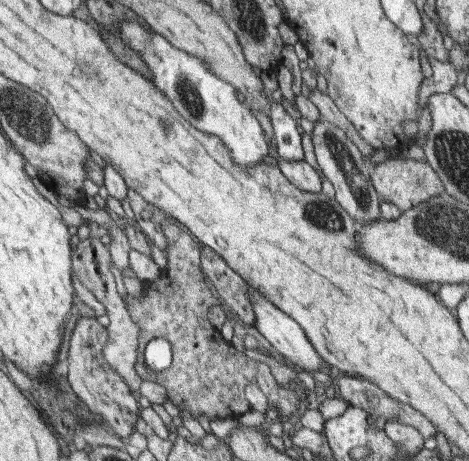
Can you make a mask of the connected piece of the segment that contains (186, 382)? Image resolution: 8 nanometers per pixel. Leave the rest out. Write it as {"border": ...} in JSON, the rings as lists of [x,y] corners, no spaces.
{"border":[[[164,221],[162,231],[166,236],[167,246],[164,254],[167,259],[165,269],[161,270],[161,276],[156,281],[143,281],[142,296],[138,299],[132,296],[127,297],[127,310],[131,315],[134,325],[139,327],[138,339],[144,339],[140,335],[146,335],[148,341],[163,338],[171,343],[173,360],[168,369],[157,371],[154,375],[146,373],[144,363],[136,363],[135,370],[144,381],[154,381],[166,388],[167,399],[170,399],[180,411],[188,411],[190,415],[206,415],[209,420],[216,418],[234,417],[237,418],[246,411],[251,411],[251,405],[244,396],[244,387],[254,383],[262,390],[268,398],[268,409],[279,407],[282,419],[288,420],[288,413],[293,413],[294,405],[290,405],[288,399],[280,397],[280,387],[282,386],[270,373],[270,368],[259,361],[251,360],[246,357],[243,351],[238,351],[232,346],[231,342],[222,338],[222,334],[208,320],[208,308],[212,305],[221,305],[222,299],[214,293],[212,285],[206,281],[206,276],[200,269],[200,245],[193,234],[186,233],[178,225]]]}

